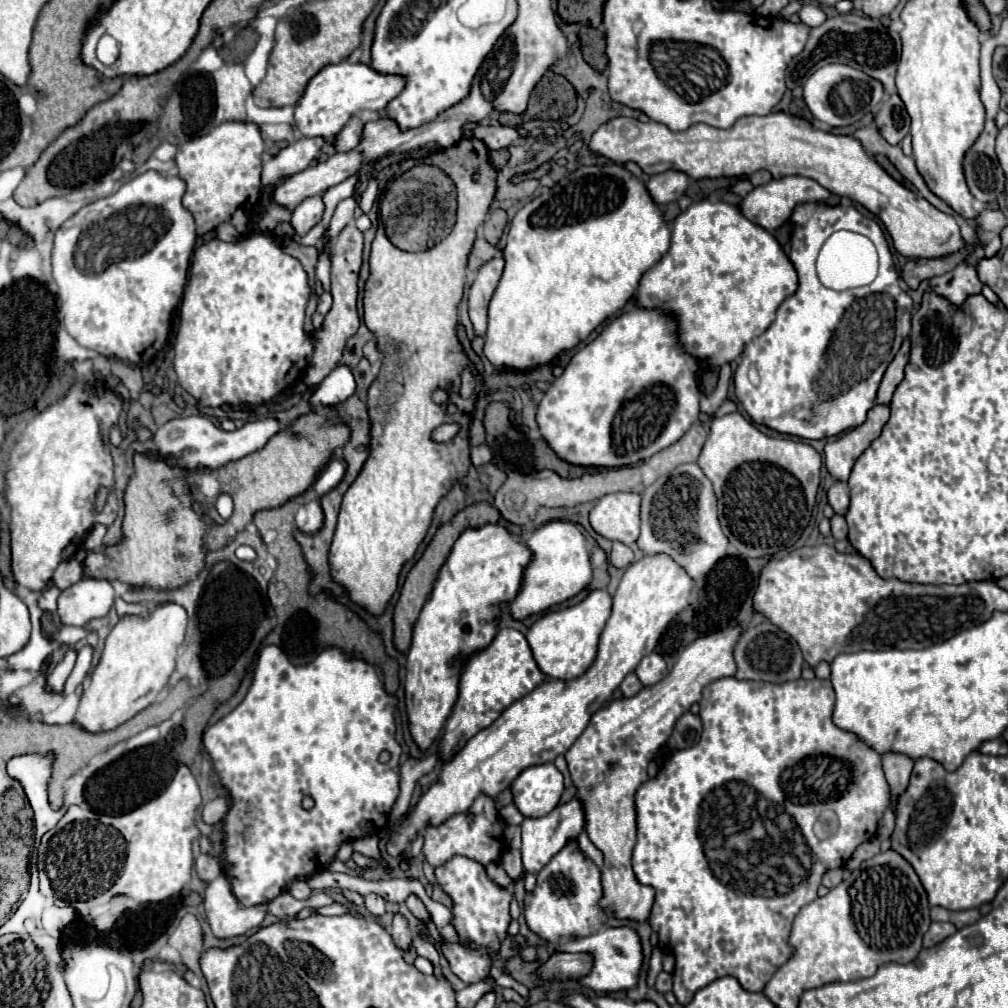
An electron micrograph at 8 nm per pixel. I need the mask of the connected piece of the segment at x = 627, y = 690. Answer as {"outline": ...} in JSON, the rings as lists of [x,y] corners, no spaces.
{"outline":[[[629,673],[629,675],[623,679],[623,683],[621,683],[621,693],[623,693],[625,697],[637,695],[641,689],[643,689],[643,685],[641,685],[641,681],[637,679],[635,673]]]}

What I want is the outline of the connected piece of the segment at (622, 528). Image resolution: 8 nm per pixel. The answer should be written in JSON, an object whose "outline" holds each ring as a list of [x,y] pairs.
{"outline":[[[637,493],[605,495],[591,509],[589,523],[601,537],[631,545],[639,535],[639,503]]]}

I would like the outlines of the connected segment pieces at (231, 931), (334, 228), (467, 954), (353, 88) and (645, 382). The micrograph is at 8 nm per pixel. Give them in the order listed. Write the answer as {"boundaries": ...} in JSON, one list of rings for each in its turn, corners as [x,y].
{"boundaries":[[[[219,875],[215,881],[207,885],[203,905],[205,905],[205,915],[211,925],[211,931],[217,937],[243,935],[245,931],[259,927],[267,915],[267,905],[241,907],[235,895],[231,893],[225,875]]],[[[357,181],[357,185],[355,185],[355,195],[351,195],[349,199],[343,199],[343,201],[337,205],[335,215],[333,215],[333,219],[331,219],[329,227],[327,227],[327,235],[329,235],[331,239],[335,239],[335,237],[339,235],[339,231],[341,231],[347,223],[353,221],[353,211],[355,211],[355,207],[357,207],[357,191],[359,191],[359,185],[361,185],[361,183]]],[[[457,855],[455,859],[451,859],[445,865],[437,867],[435,877],[437,877],[441,889],[455,903],[455,907],[453,907],[453,925],[455,925],[457,933],[461,935],[461,939],[465,939],[469,943],[469,947],[445,943],[443,945],[443,955],[447,957],[447,961],[451,965],[451,971],[461,981],[465,981],[467,985],[469,983],[479,983],[481,979],[485,979],[489,975],[489,963],[491,963],[489,951],[499,949],[499,941],[507,933],[507,925],[511,921],[511,915],[509,915],[511,891],[497,887],[485,875],[483,865],[479,865],[479,863],[475,863],[467,857],[461,857],[461,855]]],[[[341,61],[337,65],[327,65],[307,83],[305,91],[301,93],[293,111],[293,127],[303,137],[333,137],[341,131],[341,127],[349,121],[353,113],[383,111],[385,105],[399,95],[403,85],[403,77],[381,75],[363,63],[349,65]]],[[[631,309],[631,311],[623,313],[621,317],[617,317],[615,321],[611,321],[595,341],[591,341],[581,351],[577,351],[573,355],[573,359],[569,361],[569,365],[565,367],[563,375],[557,377],[549,385],[545,397],[541,399],[541,403],[537,407],[537,417],[535,417],[539,431],[541,431],[541,437],[549,443],[549,447],[553,447],[553,451],[559,459],[565,459],[565,463],[573,463],[577,467],[611,467],[611,469],[615,469],[615,467],[627,467],[627,465],[645,461],[645,459],[653,457],[655,453],[659,453],[661,449],[679,441],[685,435],[685,431],[693,425],[693,421],[697,421],[697,417],[699,417],[699,387],[697,387],[695,373],[697,373],[697,361],[691,355],[687,355],[683,351],[683,347],[677,343],[675,323],[671,319],[667,319],[661,311]]]]}

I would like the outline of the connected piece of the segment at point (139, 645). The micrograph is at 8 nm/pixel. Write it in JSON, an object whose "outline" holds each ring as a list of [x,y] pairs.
{"outline":[[[175,603],[153,609],[147,621],[137,615],[121,617],[105,641],[99,665],[91,673],[89,687],[81,695],[75,723],[89,733],[111,731],[149,707],[165,689],[175,669],[175,655],[177,647],[183,643],[185,625],[185,609]]]}

